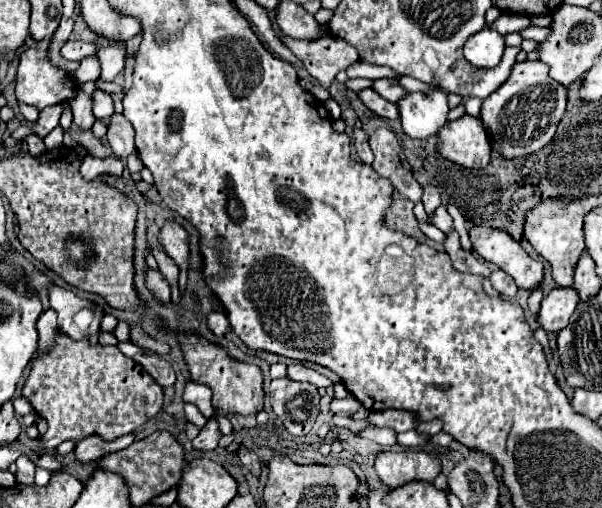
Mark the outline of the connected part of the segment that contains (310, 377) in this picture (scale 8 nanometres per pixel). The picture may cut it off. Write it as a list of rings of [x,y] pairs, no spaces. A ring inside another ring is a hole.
[[[291,364],[287,368],[287,378],[293,378],[297,382],[309,382],[309,384],[313,384],[317,388],[321,388],[321,386],[325,386],[325,388],[327,386],[333,386],[333,382],[329,378],[325,378],[323,374],[311,370],[307,366],[301,366],[301,364]]]

